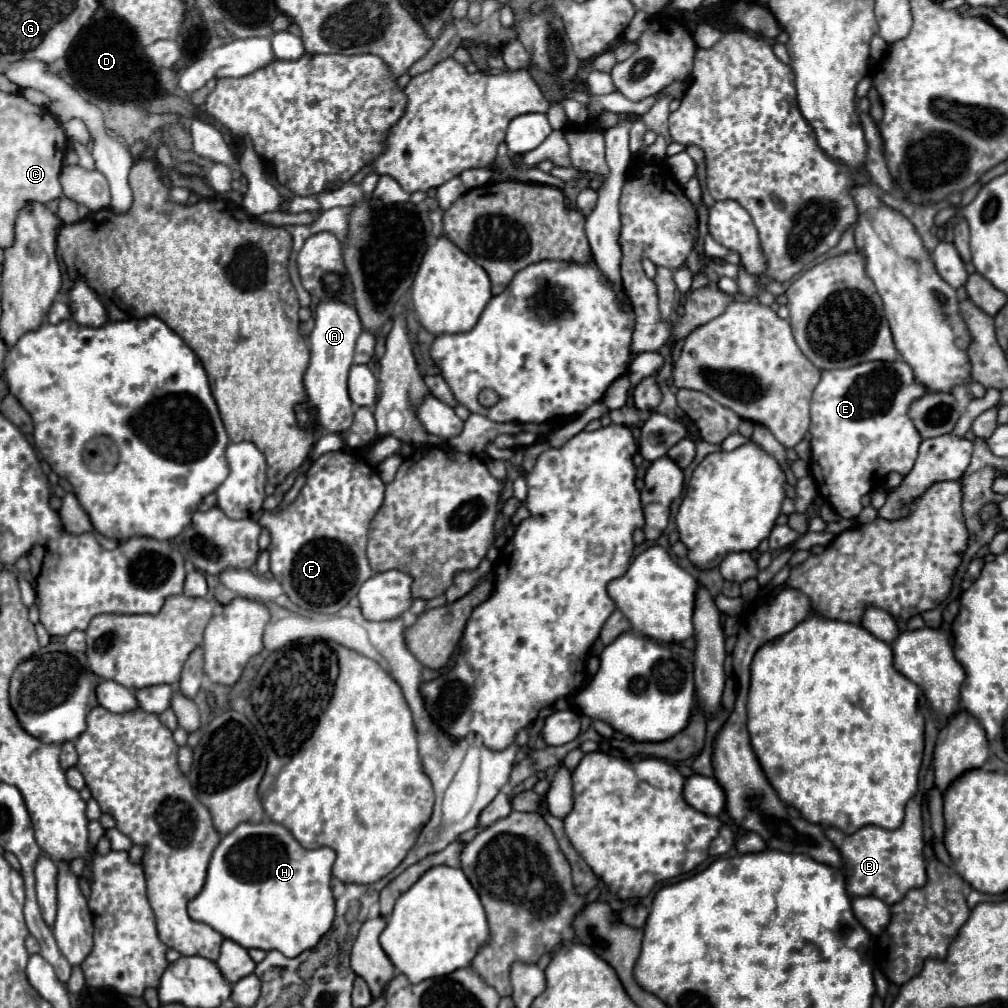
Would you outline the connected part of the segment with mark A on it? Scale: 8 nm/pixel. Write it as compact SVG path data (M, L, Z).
M320 301L314 309L314 331L310 333L310 365L304 375L308 405L298 405L296 415L302 427L310 425L308 407L316 409L316 421L324 431L346 433L354 421L354 409L348 395L348 371L354 359L356 339L362 333L362 323L356 309L342 301Z

